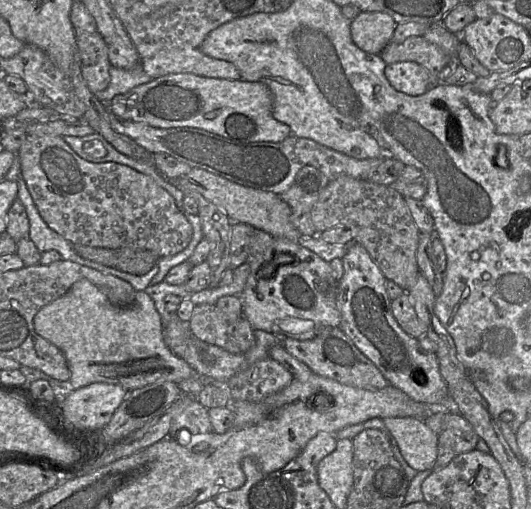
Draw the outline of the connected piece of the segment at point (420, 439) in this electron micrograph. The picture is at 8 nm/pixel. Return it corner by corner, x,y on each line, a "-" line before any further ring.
389,417
383,419
383,423
411,468
417,472
433,468
438,435
424,423
424,419

